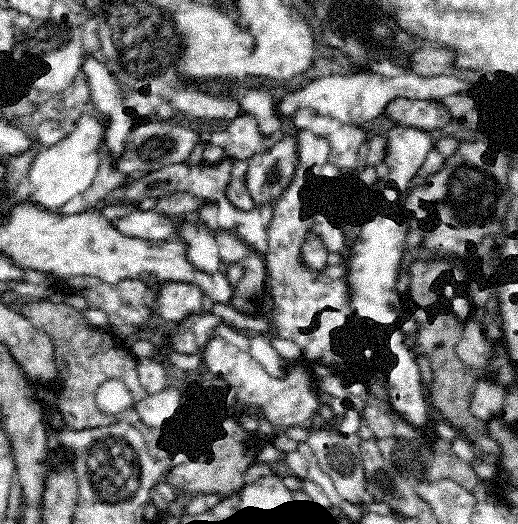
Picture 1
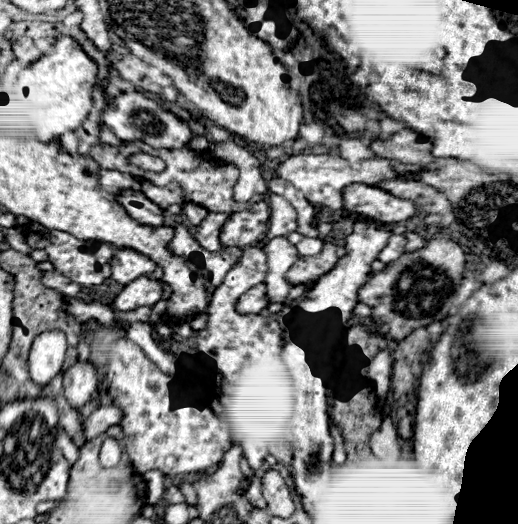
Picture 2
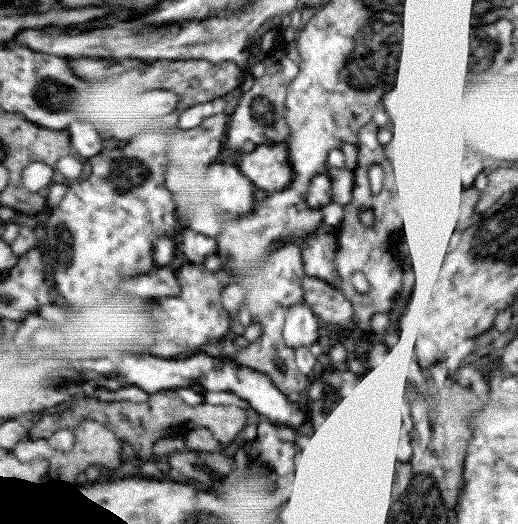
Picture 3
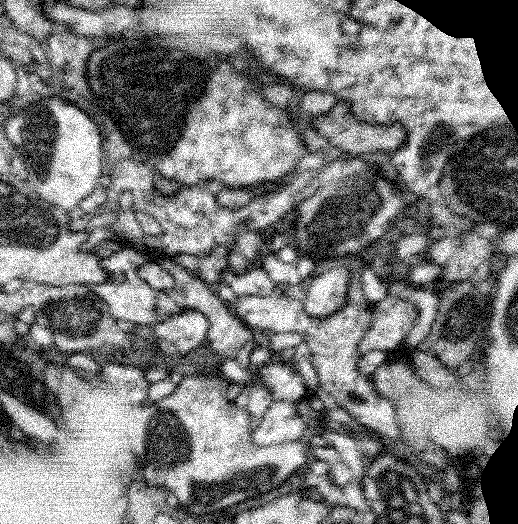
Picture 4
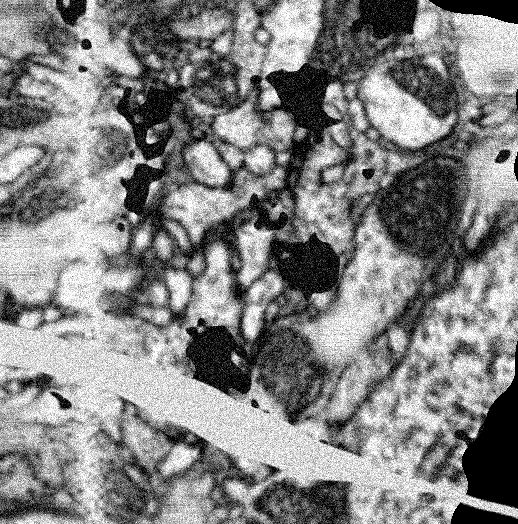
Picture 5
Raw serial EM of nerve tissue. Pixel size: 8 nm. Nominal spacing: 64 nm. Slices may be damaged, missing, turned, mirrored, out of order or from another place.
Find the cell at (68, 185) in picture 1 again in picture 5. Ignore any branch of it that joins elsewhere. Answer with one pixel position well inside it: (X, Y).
(409, 103)

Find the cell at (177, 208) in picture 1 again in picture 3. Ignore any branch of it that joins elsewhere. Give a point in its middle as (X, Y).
(341, 180)

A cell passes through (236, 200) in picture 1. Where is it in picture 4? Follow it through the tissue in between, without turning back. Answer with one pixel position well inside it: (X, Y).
(203, 268)

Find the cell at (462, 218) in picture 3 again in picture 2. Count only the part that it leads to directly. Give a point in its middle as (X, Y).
(206, 182)

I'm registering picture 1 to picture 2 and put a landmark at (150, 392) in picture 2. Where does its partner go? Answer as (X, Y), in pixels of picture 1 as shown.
(243, 369)

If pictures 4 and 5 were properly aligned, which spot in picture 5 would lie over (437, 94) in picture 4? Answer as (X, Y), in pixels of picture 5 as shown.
(355, 516)

